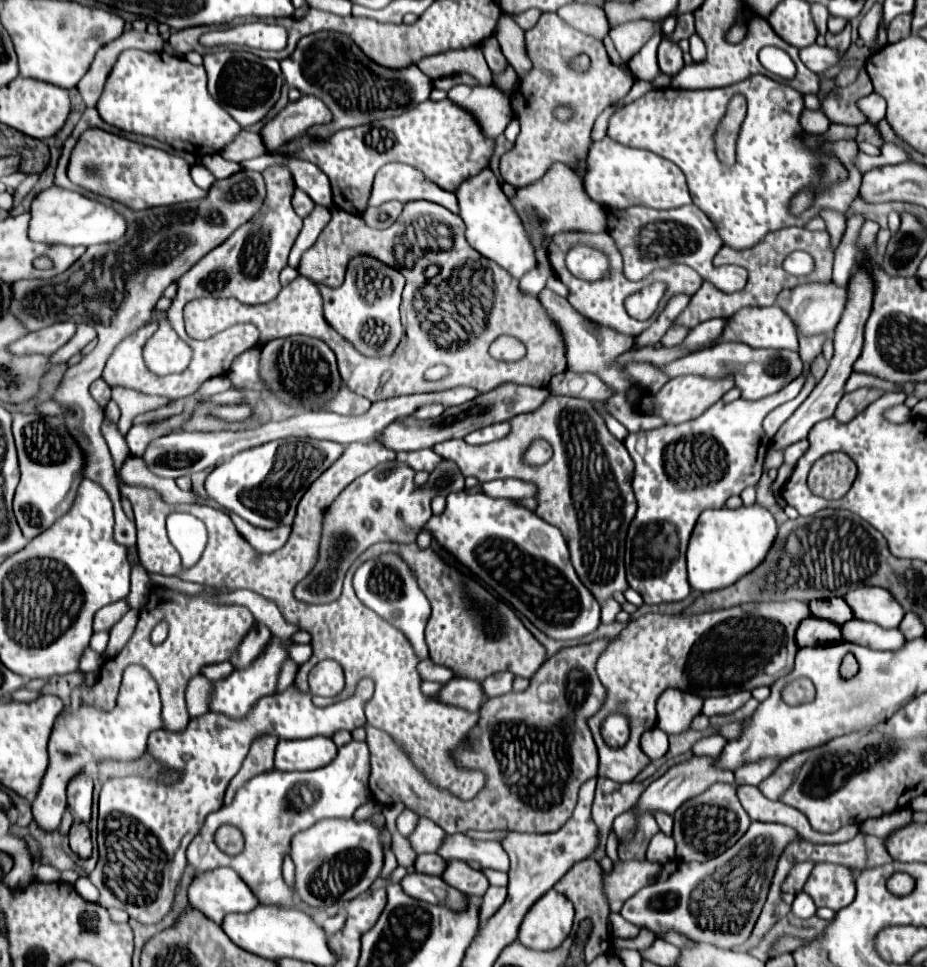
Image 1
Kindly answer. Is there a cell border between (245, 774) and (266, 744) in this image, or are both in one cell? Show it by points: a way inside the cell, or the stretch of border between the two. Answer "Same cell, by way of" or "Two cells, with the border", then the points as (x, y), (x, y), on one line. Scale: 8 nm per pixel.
Same cell, by way of (261, 763)

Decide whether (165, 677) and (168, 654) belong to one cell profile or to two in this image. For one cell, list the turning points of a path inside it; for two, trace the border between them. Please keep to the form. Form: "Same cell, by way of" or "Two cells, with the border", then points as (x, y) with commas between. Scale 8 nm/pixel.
Same cell, by way of (171, 667)

